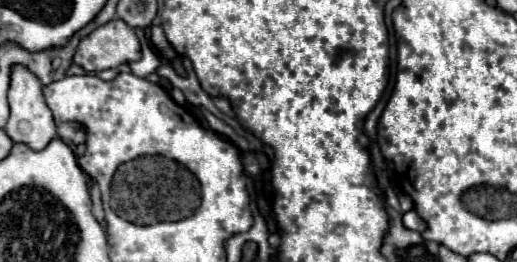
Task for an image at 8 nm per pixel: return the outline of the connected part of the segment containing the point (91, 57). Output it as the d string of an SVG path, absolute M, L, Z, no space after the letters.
M112 19L80 41L74 63L82 65L86 71L102 71L138 61L140 57L140 41L134 29L122 23L122 19Z

